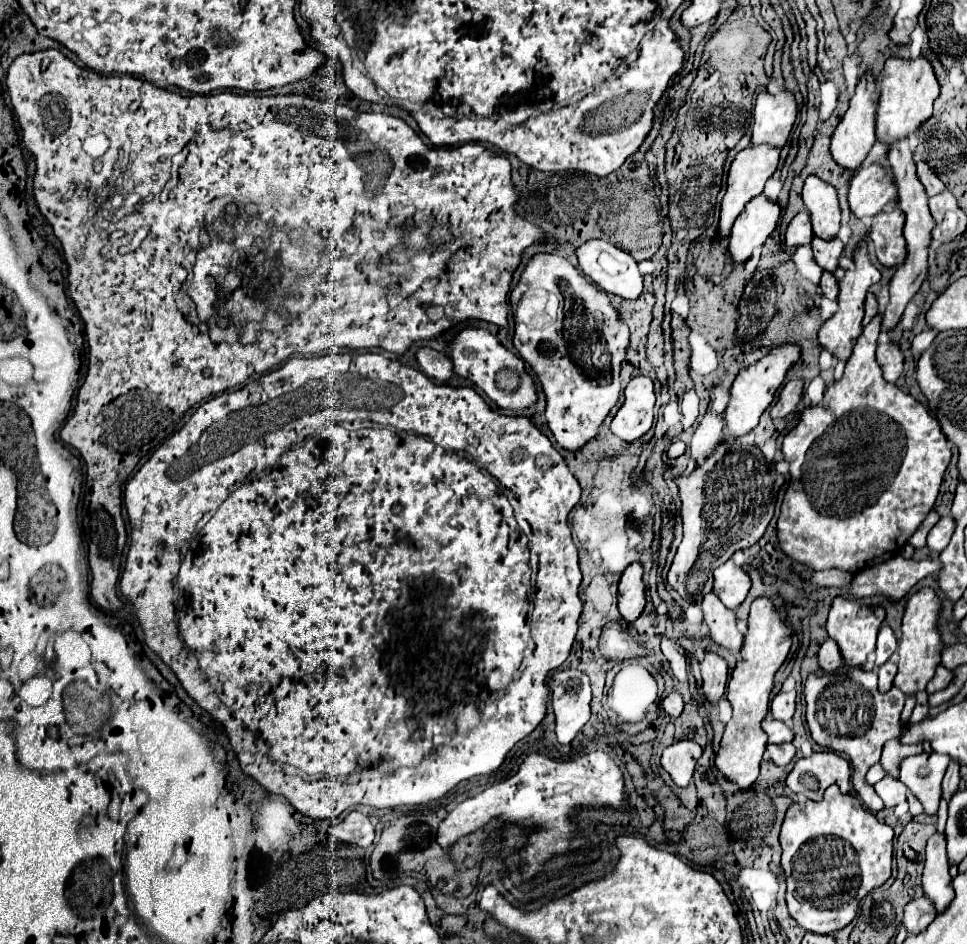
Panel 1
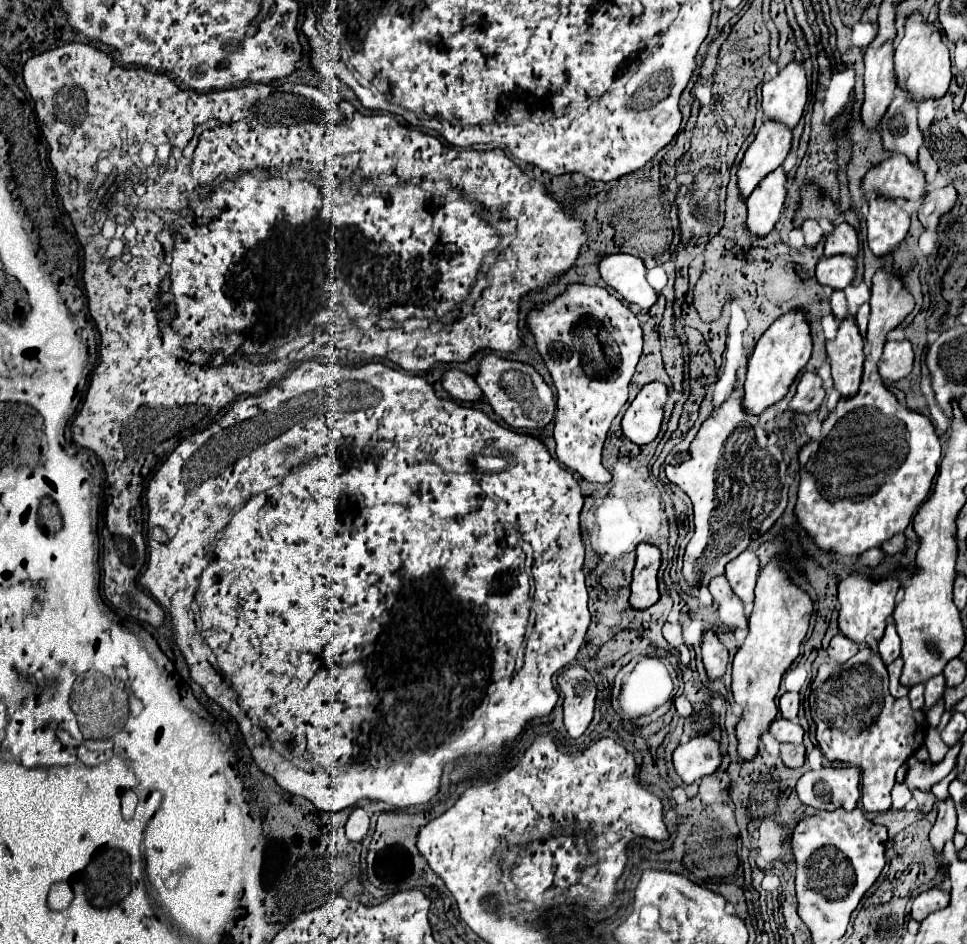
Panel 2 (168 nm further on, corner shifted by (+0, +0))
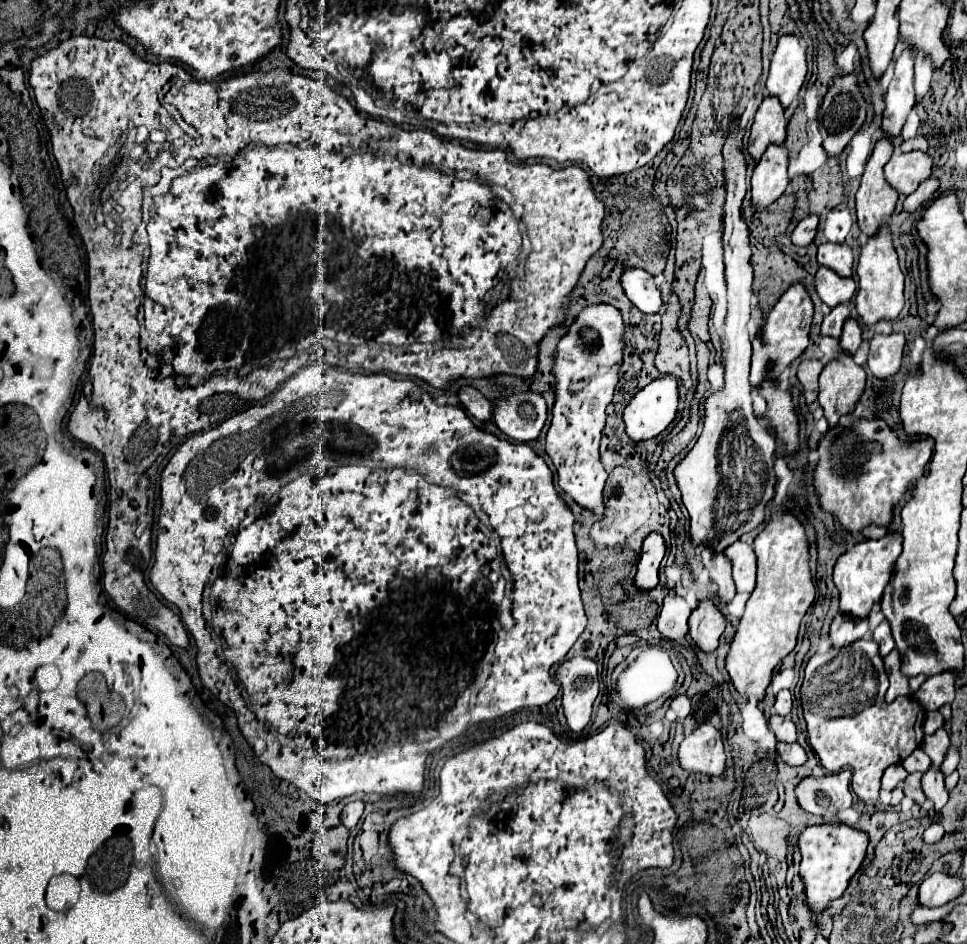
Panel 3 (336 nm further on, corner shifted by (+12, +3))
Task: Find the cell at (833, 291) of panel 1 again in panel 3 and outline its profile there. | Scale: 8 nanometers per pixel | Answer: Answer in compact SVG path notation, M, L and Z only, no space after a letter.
M846 304L842 308L834 308L822 322L822 334L832 336L832 338L840 338L848 316L850 316L850 308Z

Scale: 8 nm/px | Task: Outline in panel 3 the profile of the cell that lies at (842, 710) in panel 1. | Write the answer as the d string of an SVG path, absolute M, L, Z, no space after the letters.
M856 640L840 650L830 650L826 654L814 654L804 670L804 682L800 688L804 718L808 724L810 746L818 754L822 766L828 772L850 770L852 772L852 788L860 800L866 804L874 804L880 792L880 778L884 770L892 764L900 764L906 756L910 756L924 740L922 724L926 710L920 706L916 698L898 698L892 704L886 704L884 694L888 690L888 676L884 670L882 656L878 652L878 644L874 640Z

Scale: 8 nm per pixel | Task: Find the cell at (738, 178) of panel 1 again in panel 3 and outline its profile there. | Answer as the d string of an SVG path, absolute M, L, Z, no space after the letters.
M766 96L752 124L752 134L748 142L750 156L758 162L768 144L782 144L786 140L786 126L786 108L780 104L776 96Z

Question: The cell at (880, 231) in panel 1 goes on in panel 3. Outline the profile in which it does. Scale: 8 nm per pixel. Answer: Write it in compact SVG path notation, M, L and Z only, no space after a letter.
M882 136L874 144L874 152L866 164L860 188L856 192L858 226L866 236L874 236L874 232L878 232L882 220L894 212L898 200L898 192L888 184L882 170L892 152L894 146L890 136Z

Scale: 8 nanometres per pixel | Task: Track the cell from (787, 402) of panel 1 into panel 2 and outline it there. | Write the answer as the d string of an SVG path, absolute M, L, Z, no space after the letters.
M806 371L800 377L796 395L788 403L788 409L794 413L812 413L820 407L822 399L824 399L824 387L822 387L820 377L816 373Z

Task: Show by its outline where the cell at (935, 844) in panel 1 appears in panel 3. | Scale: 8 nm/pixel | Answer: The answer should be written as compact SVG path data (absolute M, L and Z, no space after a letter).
M930 766L922 774L922 790L934 802L936 812L940 812L940 808L944 808L944 804L948 802L948 790L946 790L944 774L942 774L940 766Z

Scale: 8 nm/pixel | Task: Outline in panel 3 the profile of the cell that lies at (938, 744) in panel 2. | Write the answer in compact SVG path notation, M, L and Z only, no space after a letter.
M912 772L912 774L908 774L908 778L904 780L904 794L908 796L908 798L912 798L914 802L918 802L918 804L922 804L924 800L926 800L926 796L924 796L924 792L922 792L922 786L920 786L920 772Z

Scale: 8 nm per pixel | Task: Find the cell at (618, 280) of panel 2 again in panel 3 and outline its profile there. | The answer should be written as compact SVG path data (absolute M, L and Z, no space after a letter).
M632 268L622 274L622 288L630 302L644 314L658 314L664 300L660 288L654 282L654 276L646 270Z

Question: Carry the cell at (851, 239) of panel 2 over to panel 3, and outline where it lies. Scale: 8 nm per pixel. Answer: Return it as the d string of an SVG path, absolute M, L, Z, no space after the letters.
M820 244L818 248L818 262L820 266L830 268L842 278L852 276L852 250L846 244Z

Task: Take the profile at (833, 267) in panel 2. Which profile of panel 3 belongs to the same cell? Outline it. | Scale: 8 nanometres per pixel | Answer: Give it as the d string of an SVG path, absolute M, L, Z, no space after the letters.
M820 266L816 274L816 290L826 306L836 308L840 304L850 304L856 284L854 280L842 280L840 276L834 276L834 272L828 272L828 268Z

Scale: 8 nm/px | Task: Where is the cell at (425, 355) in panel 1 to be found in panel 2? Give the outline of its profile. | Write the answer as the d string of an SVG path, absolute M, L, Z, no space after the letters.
M446 369L442 375L442 387L460 401L474 401L482 397L482 391L476 381L460 369Z

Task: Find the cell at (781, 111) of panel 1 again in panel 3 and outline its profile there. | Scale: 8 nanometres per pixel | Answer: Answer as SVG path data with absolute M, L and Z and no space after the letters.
M784 34L772 56L770 76L766 82L766 92L780 98L784 108L788 108L794 96L800 92L808 74L806 46L794 34Z

